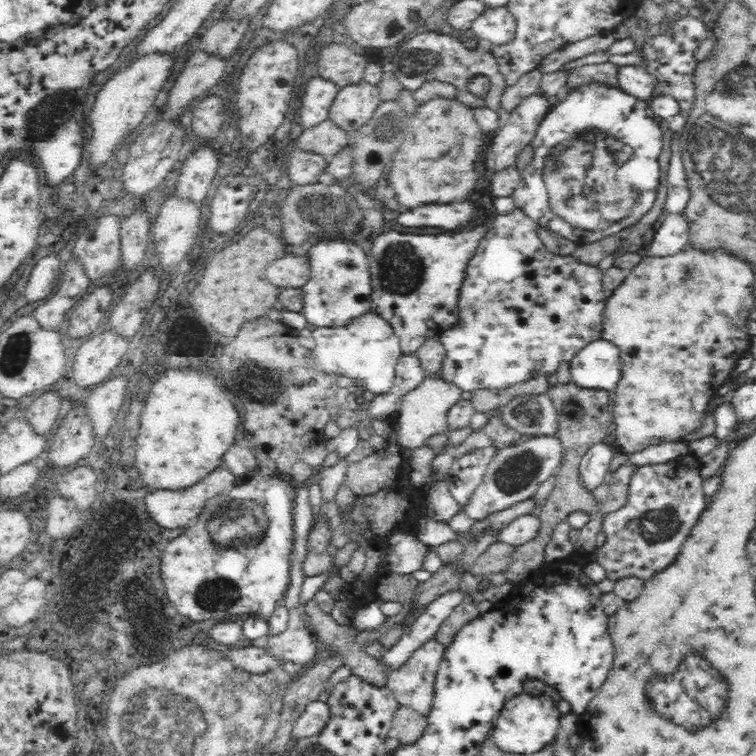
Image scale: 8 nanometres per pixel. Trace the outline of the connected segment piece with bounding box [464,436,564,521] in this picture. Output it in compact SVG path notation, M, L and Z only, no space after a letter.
M556 436L524 437L516 444L496 449L484 481L464 506L466 514L480 521L500 510L508 510L518 502L532 499L538 487L556 474L563 460L563 450L563 445Z

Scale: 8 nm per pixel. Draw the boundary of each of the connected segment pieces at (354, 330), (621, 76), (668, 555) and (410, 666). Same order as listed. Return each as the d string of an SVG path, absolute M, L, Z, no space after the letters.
M376 312L364 314L348 326L310 327L314 338L312 356L319 368L334 377L347 376L362 380L362 395L390 393L396 376L396 360L401 355L400 339L389 322Z
M636 64L619 66L617 78L617 86L620 89L644 100L658 92L657 78L650 74L644 66Z
M692 453L668 462L634 466L626 504L603 518L607 541L595 556L606 567L607 578L614 582L626 577L649 579L676 562L694 526L706 513L708 495L701 467L700 458Z
M430 640L418 648L414 652L411 660L408 660L400 670L392 672L386 678L386 685L396 695L396 700L401 706L406 706L419 712L424 718L428 719L432 704L434 704L434 696L436 696L436 680L441 676L441 663L443 662L445 649L435 640Z

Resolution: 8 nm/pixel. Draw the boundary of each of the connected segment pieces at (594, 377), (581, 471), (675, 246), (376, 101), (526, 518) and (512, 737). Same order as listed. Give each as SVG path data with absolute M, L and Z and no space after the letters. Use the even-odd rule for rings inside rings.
M599 338L587 344L569 362L570 382L584 389L614 392L619 379L619 351L614 344Z
M599 443L586 451L578 466L578 481L582 490L592 494L598 486L606 482L614 450L614 446Z
M664 213L664 218L650 238L647 253L652 256L674 256L689 248L687 224L682 215Z
M363 80L351 83L339 87L329 108L329 119L350 134L372 118L374 110L381 102L377 85L366 83Z
M536 513L521 514L509 520L499 530L499 542L506 543L512 548L532 541L541 530L541 520Z
M547 688L538 694L520 692L509 698L494 721L494 737L502 748L515 753L531 753L544 748L556 739L563 715L558 706L559 696L556 691Z

